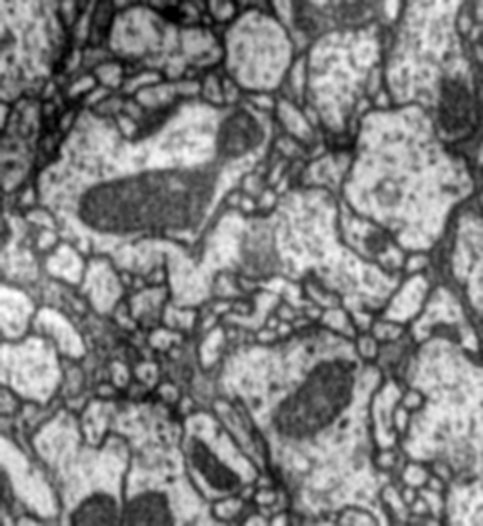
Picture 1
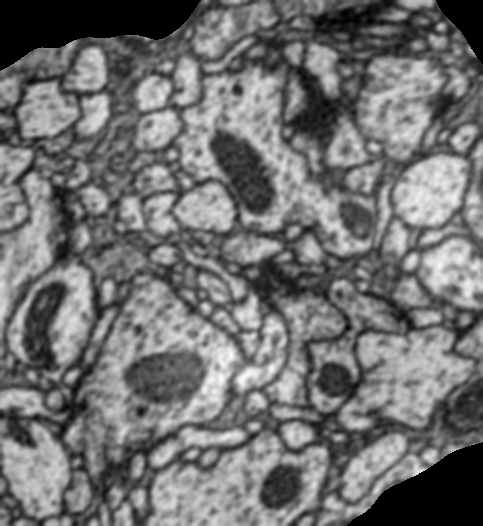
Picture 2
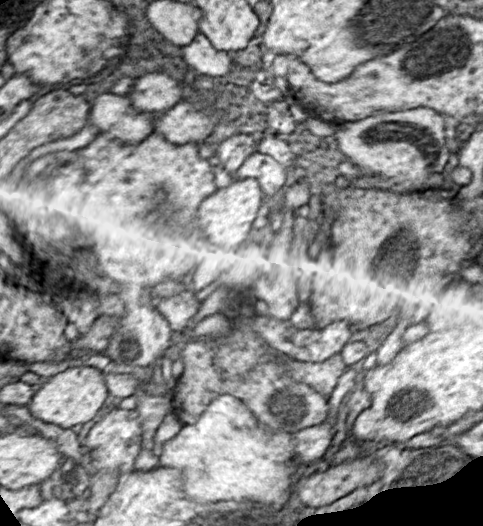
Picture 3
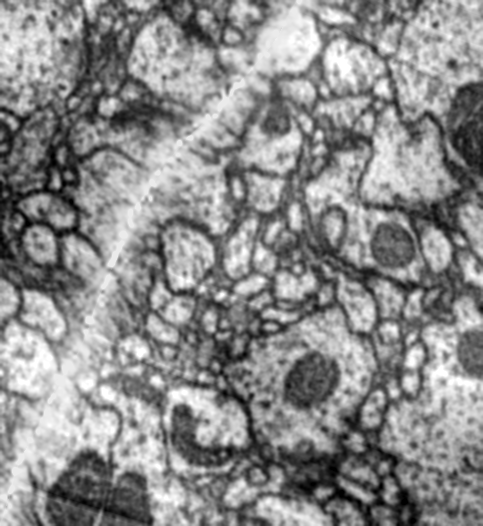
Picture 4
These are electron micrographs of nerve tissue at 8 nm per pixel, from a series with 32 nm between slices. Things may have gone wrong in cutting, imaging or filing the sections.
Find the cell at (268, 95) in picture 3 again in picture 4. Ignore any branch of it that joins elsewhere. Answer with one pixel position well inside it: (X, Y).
(102, 345)

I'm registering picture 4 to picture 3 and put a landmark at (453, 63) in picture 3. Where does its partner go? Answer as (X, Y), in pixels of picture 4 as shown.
(142, 514)

